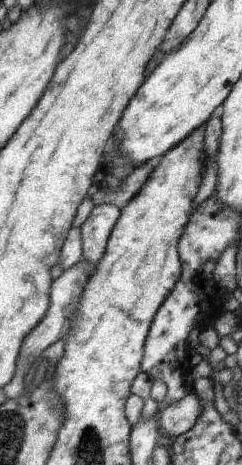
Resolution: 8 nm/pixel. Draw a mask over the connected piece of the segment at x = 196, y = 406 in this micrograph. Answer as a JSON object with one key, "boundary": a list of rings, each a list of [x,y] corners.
{"boundary":[[[192,391],[179,402],[162,405],[158,414],[160,434],[171,437],[185,434],[198,421],[200,412],[202,402]]]}

